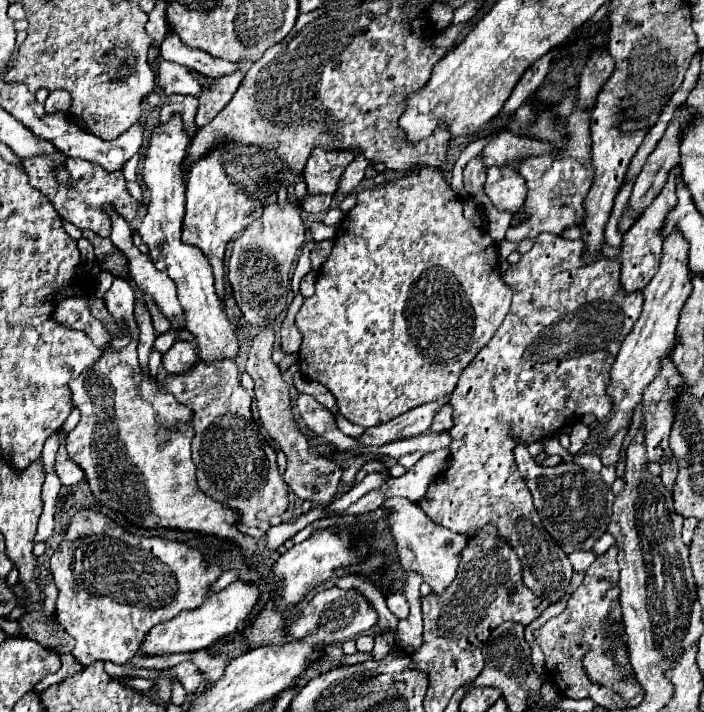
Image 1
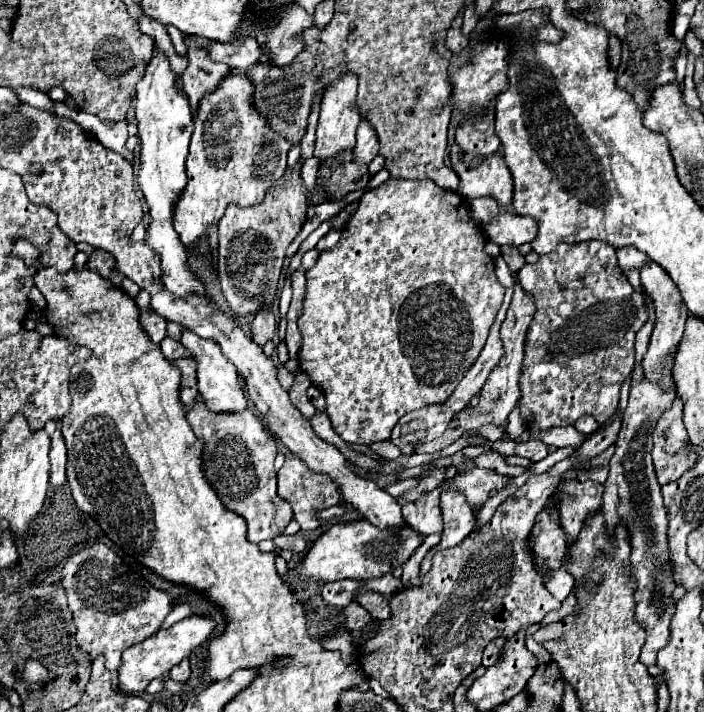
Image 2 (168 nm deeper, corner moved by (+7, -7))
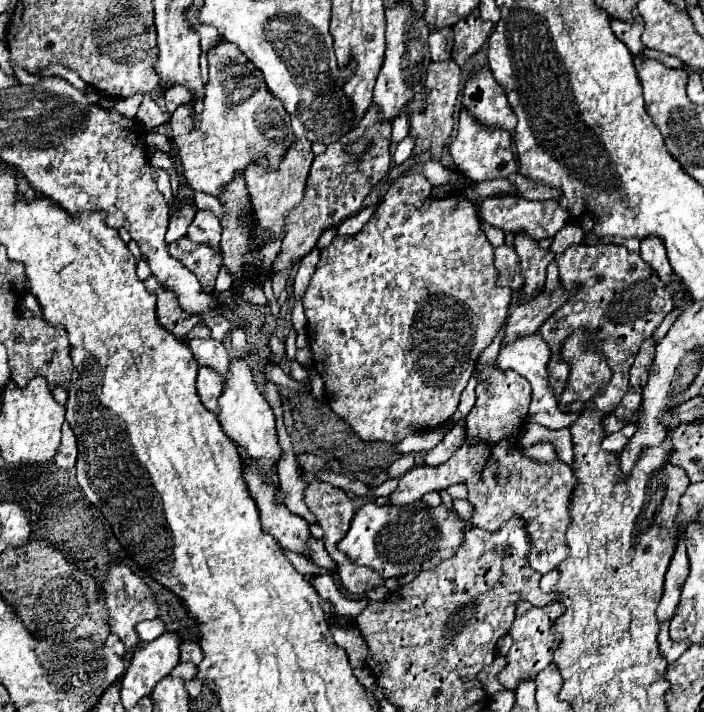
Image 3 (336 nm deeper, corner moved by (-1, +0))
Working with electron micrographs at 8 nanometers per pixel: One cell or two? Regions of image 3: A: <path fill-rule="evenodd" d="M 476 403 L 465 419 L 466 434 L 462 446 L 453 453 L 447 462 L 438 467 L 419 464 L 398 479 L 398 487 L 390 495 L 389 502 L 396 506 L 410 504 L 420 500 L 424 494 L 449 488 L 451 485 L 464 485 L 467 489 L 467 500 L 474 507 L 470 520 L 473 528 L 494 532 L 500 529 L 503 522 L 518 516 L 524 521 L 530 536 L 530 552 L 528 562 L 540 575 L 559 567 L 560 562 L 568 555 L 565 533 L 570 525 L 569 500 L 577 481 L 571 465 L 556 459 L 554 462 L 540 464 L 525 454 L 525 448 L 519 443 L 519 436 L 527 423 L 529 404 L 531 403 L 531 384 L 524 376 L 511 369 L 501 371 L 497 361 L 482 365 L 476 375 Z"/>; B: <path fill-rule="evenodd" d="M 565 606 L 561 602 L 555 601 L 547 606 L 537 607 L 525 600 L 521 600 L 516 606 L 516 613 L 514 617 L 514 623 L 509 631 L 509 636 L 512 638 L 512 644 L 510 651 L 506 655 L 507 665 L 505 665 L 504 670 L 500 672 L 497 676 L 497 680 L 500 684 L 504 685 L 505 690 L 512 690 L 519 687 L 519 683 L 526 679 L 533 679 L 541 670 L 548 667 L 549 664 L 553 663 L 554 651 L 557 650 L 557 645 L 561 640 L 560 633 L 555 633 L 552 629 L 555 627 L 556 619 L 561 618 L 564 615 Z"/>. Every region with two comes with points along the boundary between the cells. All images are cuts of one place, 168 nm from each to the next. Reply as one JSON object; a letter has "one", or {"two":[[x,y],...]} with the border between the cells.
{"A":"one","B":"one"}

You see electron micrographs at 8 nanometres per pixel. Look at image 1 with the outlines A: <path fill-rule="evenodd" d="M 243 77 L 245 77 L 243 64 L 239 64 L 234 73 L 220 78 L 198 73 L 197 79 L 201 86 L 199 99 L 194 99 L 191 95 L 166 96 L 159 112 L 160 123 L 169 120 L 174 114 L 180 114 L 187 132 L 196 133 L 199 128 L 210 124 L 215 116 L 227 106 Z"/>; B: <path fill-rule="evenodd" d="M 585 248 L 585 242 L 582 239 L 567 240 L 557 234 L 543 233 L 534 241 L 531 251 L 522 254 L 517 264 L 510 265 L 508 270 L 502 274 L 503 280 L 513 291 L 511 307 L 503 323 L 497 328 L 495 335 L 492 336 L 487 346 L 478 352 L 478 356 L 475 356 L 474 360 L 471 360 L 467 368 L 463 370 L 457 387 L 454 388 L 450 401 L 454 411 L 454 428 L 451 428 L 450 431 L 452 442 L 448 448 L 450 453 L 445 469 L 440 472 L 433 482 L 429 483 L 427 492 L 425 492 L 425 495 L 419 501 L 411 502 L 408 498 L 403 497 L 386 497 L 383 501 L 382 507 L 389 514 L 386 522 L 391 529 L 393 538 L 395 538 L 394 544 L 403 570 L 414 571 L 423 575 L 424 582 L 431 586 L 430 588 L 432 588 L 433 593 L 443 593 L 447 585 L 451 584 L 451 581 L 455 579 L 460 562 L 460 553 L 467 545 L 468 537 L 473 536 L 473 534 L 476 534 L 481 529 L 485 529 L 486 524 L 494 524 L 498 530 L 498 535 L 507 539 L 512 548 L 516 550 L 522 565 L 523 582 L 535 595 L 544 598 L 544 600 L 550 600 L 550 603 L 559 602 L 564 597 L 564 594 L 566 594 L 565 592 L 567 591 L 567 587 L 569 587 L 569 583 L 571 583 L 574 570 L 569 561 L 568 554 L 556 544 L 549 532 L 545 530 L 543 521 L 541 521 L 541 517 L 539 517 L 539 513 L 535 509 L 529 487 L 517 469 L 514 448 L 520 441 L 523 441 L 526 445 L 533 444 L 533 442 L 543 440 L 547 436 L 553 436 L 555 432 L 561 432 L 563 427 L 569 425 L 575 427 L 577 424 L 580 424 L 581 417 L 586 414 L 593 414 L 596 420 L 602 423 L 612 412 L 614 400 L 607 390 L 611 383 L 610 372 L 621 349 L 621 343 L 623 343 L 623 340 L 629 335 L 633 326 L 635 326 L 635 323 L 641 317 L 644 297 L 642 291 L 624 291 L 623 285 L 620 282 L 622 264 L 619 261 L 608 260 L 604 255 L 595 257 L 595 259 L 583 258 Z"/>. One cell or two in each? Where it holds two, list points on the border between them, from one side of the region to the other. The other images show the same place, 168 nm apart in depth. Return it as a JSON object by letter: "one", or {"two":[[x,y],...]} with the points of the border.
{"A":{"two":[[198,99],[193,123],[197,129]]},"B":{"two":[[416,502],[439,526],[453,532],[465,533],[468,536]]}}

